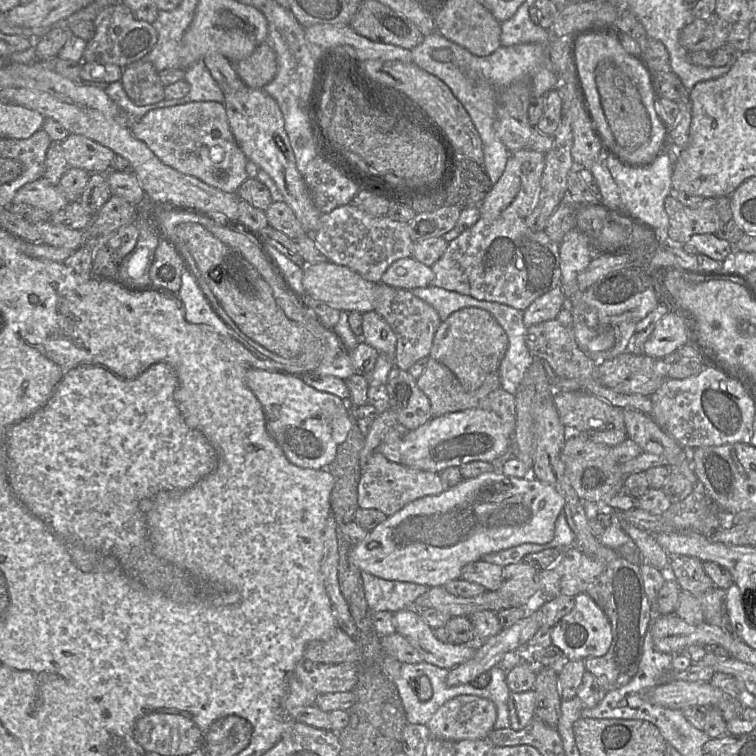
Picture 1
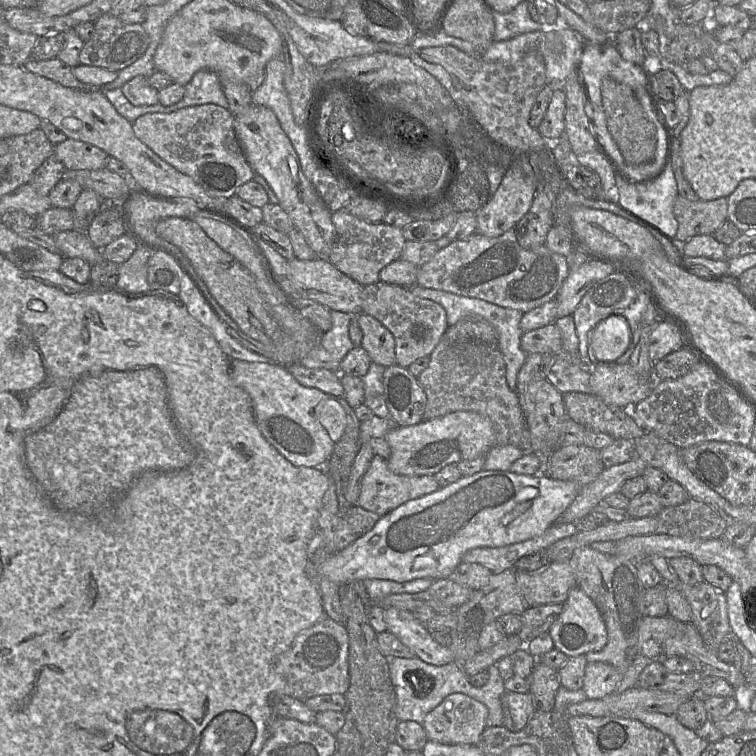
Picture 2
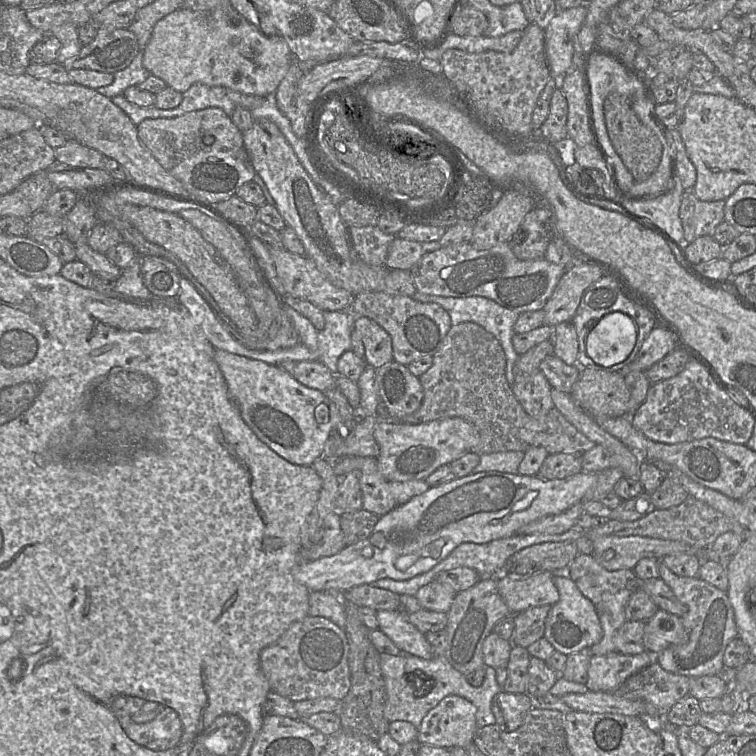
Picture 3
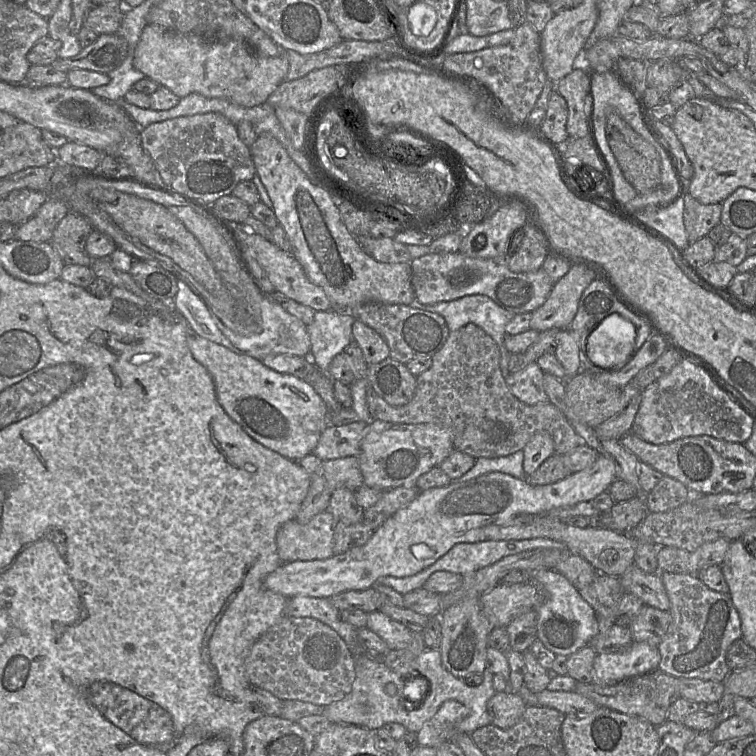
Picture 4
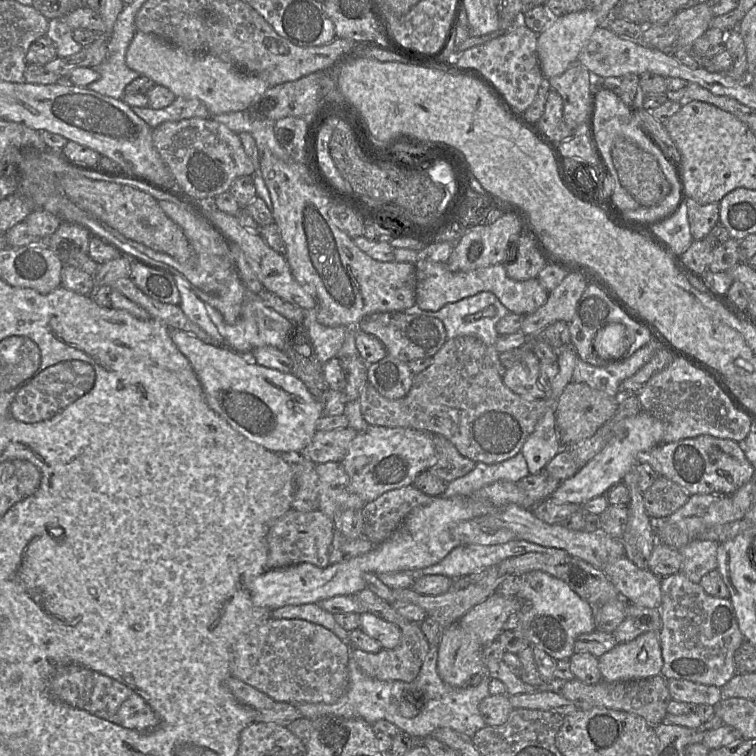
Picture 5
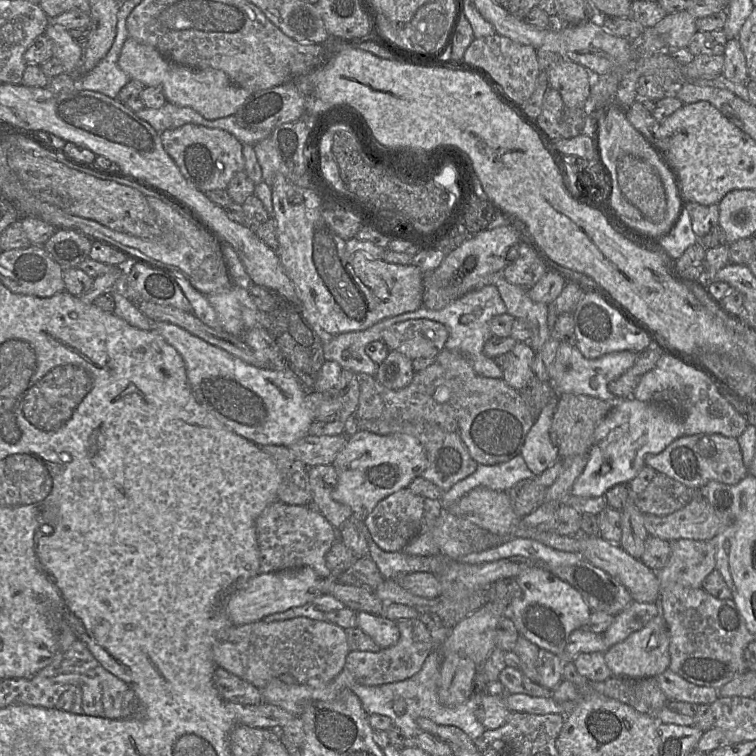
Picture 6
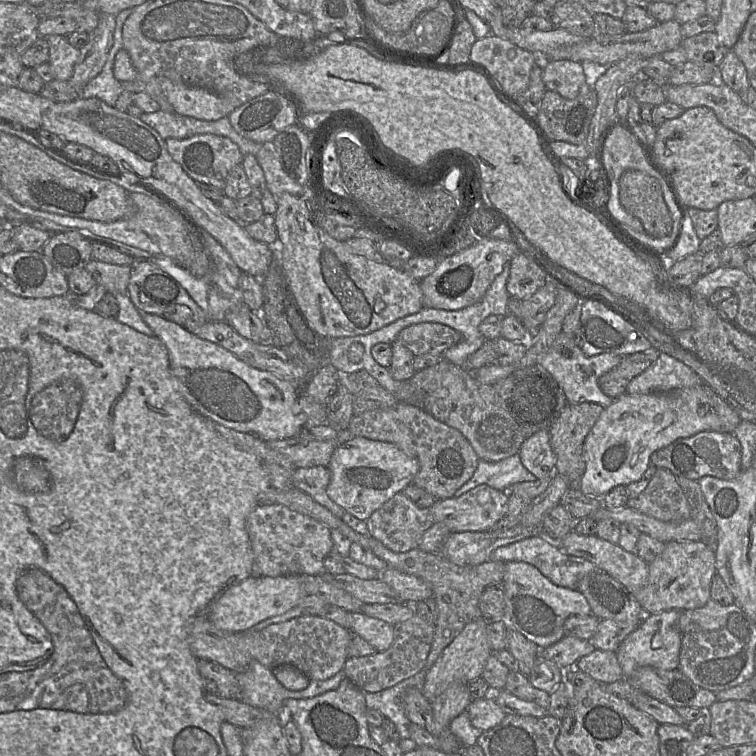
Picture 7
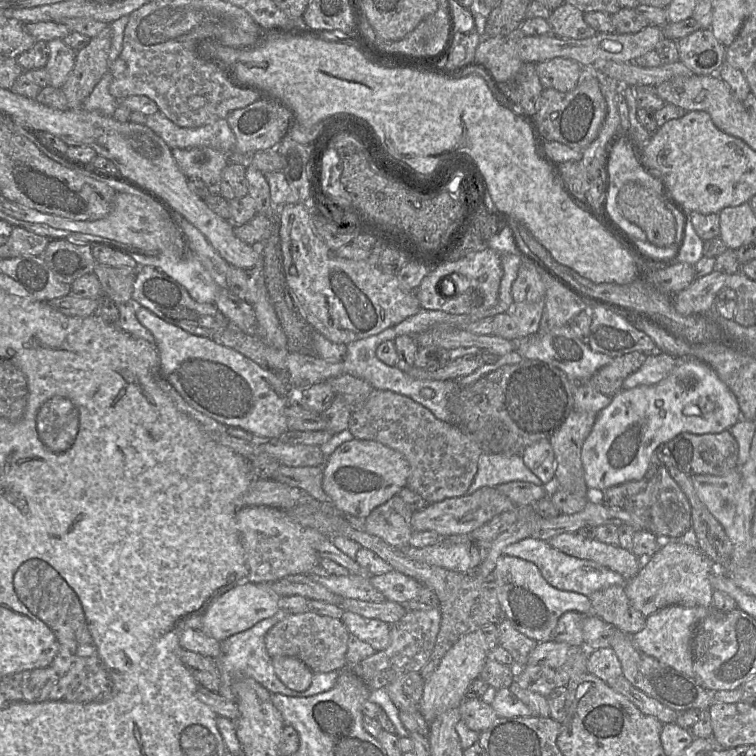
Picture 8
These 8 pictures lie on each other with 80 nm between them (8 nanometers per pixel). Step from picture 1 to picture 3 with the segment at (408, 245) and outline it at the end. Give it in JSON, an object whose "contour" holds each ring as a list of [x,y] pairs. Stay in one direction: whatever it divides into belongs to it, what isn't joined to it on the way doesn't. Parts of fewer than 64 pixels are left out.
{"contour":[[[377,226],[349,227],[348,230],[358,258],[371,266],[385,266],[388,247],[396,235],[386,234]]]}

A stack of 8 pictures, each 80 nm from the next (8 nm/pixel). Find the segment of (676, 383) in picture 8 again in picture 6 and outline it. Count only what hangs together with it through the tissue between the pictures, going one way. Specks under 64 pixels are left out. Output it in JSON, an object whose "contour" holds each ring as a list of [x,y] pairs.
{"contour":[[[633,397],[618,399],[610,412],[597,425],[589,449],[588,462],[574,482],[570,494],[599,497],[620,483],[628,483],[646,465],[647,454],[662,452],[673,441],[683,436],[683,419],[668,405],[639,401]]]}

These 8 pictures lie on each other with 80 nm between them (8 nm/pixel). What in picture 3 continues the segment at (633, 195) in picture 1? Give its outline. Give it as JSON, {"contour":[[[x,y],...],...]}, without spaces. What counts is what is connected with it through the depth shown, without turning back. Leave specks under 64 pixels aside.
{"contour":[[[676,176],[671,189],[667,192],[656,197],[629,199],[624,202],[624,206],[639,218],[667,233],[683,250],[690,244],[684,240],[679,217],[684,191],[679,177]]]}

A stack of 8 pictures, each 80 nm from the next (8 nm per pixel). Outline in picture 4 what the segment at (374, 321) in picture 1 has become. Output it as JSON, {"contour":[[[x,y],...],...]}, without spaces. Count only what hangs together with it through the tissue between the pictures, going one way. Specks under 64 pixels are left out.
{"contour":[[[355,320],[353,323],[352,341],[360,347],[368,365],[378,364],[389,358],[390,350],[382,336],[361,321]]]}

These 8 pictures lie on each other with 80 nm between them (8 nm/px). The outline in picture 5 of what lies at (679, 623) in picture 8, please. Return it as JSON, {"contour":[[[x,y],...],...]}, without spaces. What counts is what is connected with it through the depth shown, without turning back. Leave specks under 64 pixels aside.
{"contour":[[[645,632],[630,642],[618,643],[598,662],[602,681],[609,683],[660,675],[663,658],[659,632]]]}

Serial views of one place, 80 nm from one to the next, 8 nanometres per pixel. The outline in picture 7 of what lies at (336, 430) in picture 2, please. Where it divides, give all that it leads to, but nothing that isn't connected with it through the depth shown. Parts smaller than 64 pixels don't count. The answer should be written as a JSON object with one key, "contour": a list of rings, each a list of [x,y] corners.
{"contour":[[[142,313],[142,318],[167,348],[177,388],[197,413],[265,442],[294,438],[304,427],[304,415],[298,408],[302,387],[248,365],[225,348],[197,337],[174,322],[149,313]]]}

